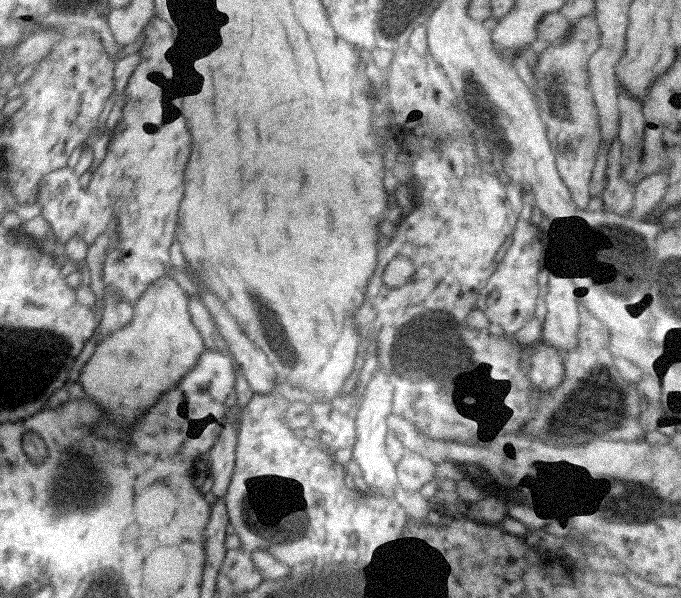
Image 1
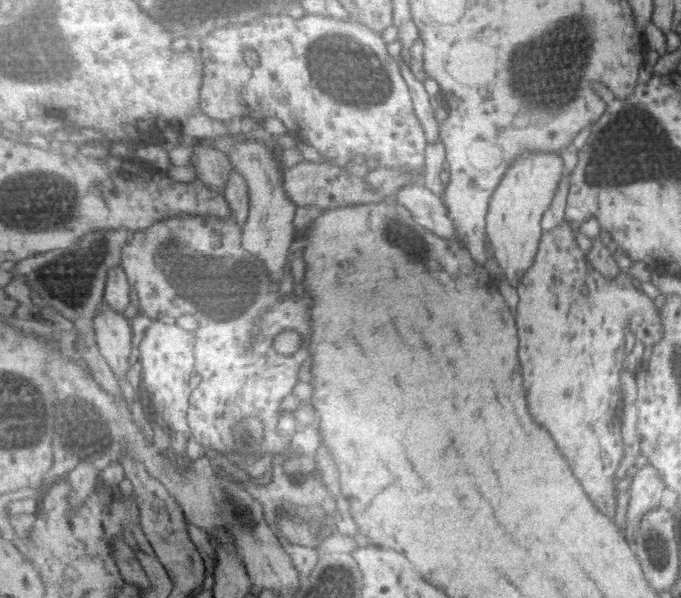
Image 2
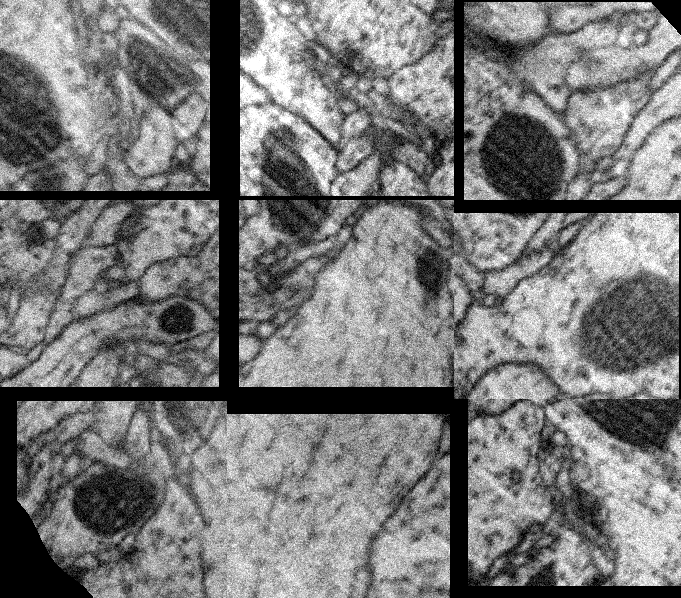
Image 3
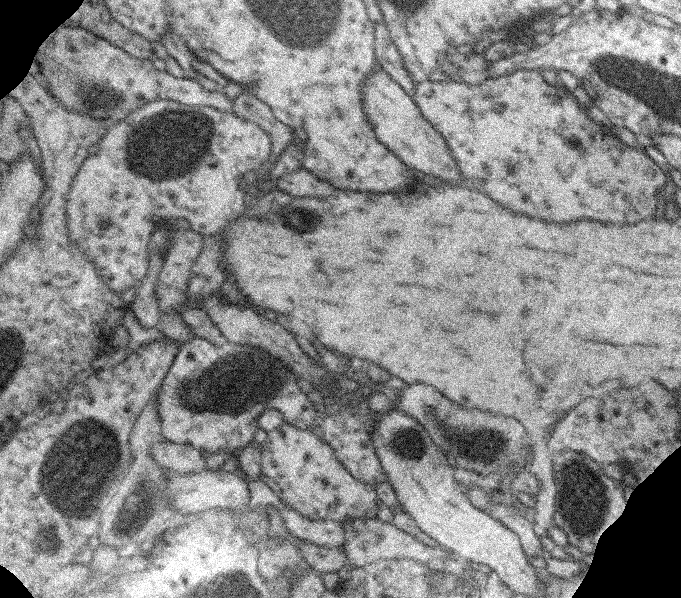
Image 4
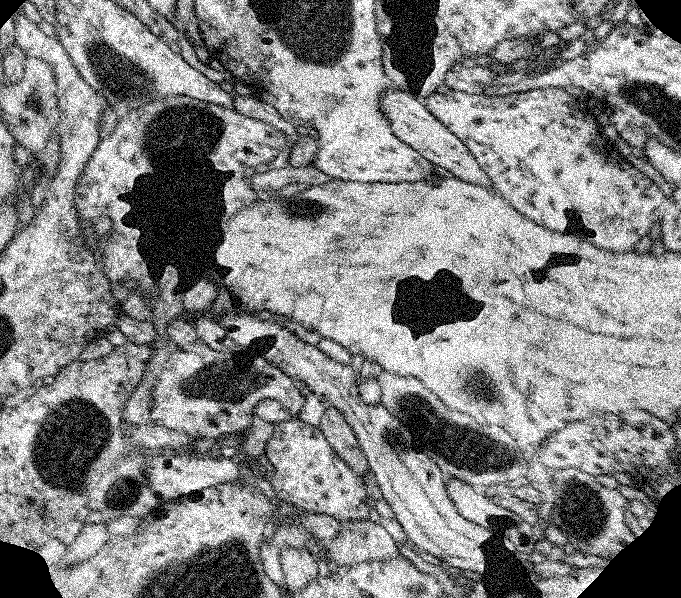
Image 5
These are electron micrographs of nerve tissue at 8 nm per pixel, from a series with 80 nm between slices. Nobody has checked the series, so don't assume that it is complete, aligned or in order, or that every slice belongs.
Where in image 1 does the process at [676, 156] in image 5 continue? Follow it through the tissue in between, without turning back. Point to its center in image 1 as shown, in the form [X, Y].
[125, 23]

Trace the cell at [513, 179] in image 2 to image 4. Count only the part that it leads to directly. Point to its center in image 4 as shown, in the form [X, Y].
[392, 110]

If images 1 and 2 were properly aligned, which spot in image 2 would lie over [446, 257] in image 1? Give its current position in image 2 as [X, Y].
[239, 367]

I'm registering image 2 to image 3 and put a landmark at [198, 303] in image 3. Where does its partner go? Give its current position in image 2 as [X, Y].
[245, 409]

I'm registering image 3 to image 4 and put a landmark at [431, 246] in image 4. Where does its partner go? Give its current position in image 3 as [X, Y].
[404, 380]

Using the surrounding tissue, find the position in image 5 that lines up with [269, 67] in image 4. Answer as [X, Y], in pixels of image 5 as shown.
[275, 74]

